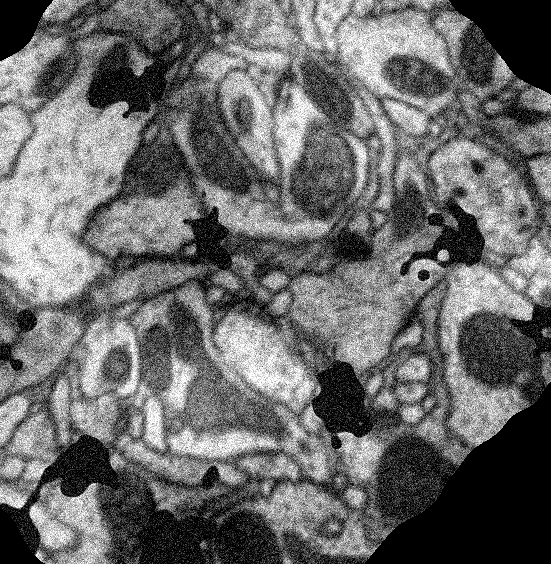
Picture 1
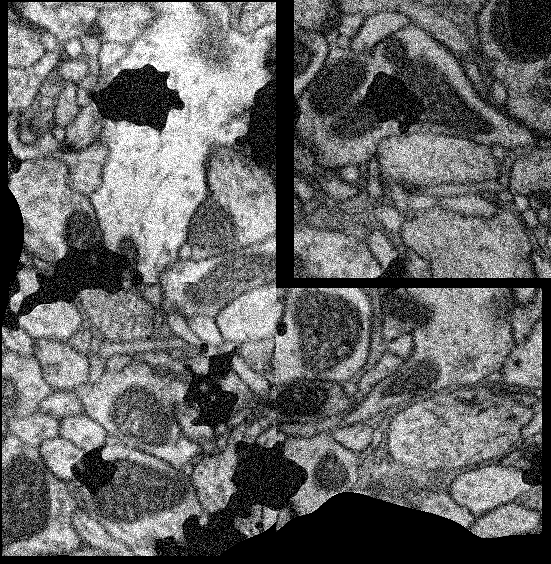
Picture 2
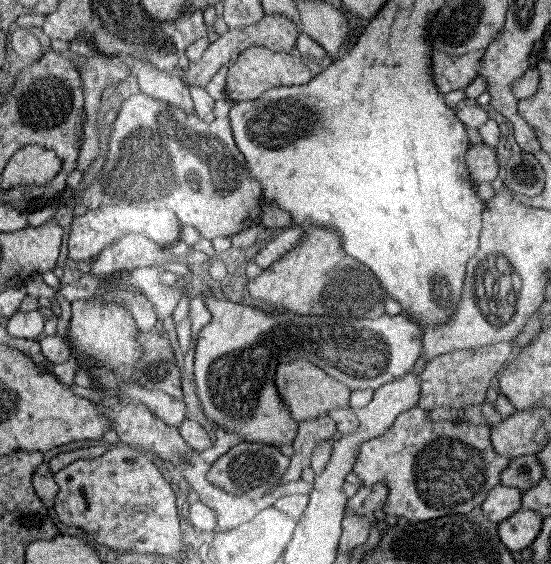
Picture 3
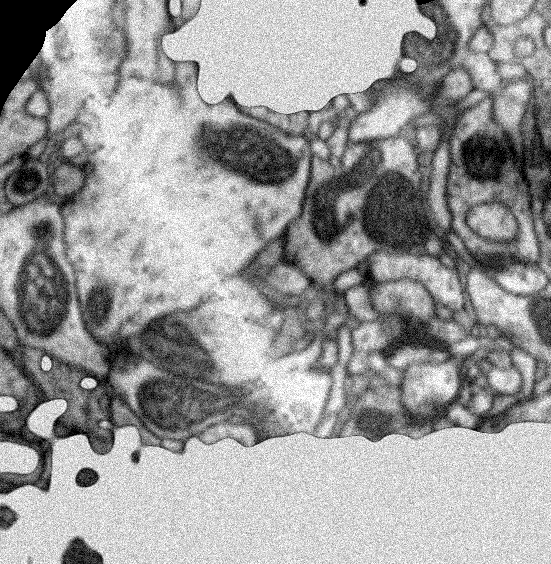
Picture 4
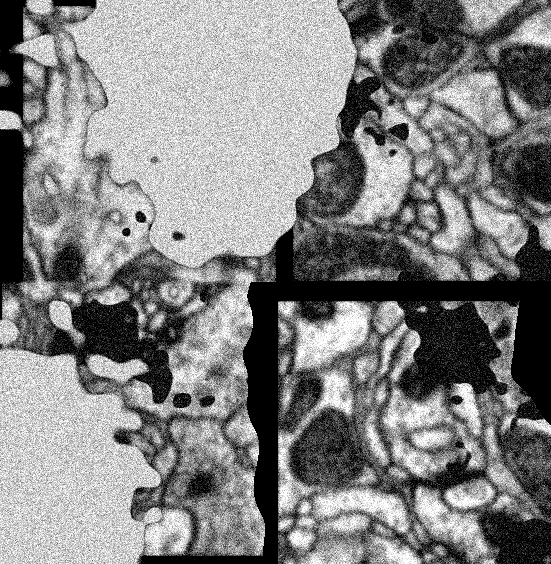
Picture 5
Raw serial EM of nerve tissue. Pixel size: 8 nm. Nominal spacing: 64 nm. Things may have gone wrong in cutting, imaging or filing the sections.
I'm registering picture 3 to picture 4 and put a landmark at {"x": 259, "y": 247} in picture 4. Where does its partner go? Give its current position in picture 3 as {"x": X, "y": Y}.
{"x": 279, "y": 208}

